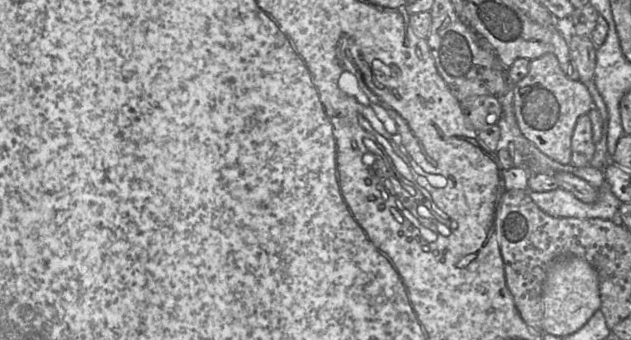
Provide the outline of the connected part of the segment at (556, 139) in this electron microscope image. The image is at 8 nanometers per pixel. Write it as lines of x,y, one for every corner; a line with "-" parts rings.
546,53
530,60
528,74
513,86
513,108
518,127
523,136
549,158
567,165
571,163
571,139
578,119
588,115
594,107
594,100
586,84
574,81
562,71
557,57

